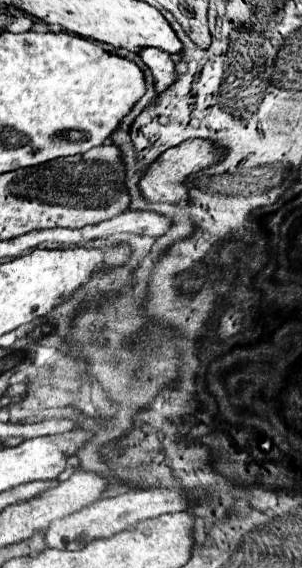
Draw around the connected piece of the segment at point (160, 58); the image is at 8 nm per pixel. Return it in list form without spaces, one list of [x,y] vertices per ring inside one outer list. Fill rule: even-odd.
[[[145,47],[143,51],[139,51],[139,57],[151,69],[151,73],[155,77],[155,89],[157,89],[157,93],[165,91],[175,81],[173,61],[171,61],[171,57],[165,51],[159,51],[155,47],[149,47],[149,49]]]

